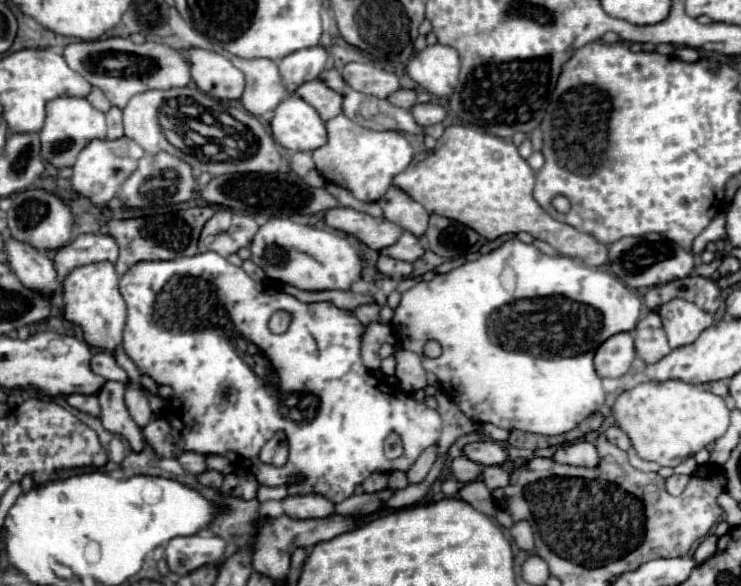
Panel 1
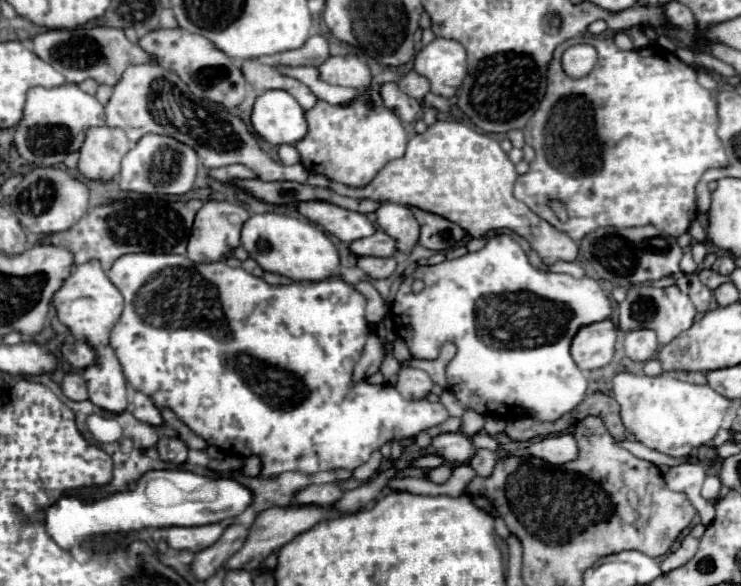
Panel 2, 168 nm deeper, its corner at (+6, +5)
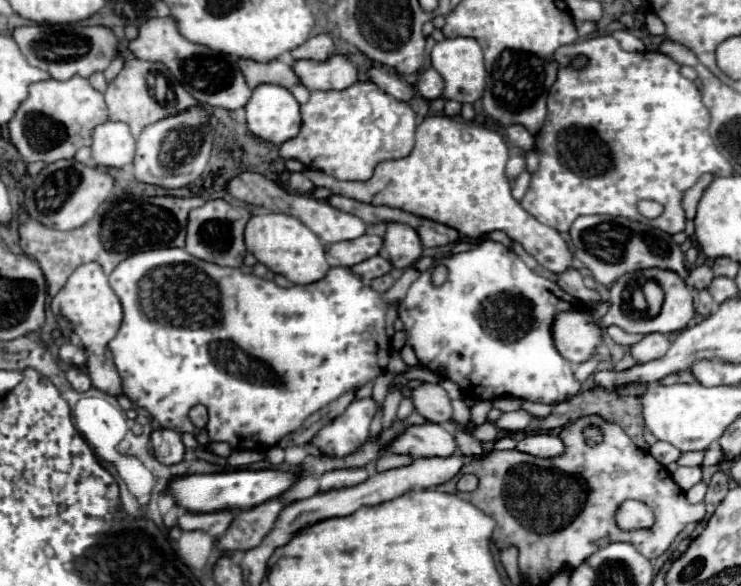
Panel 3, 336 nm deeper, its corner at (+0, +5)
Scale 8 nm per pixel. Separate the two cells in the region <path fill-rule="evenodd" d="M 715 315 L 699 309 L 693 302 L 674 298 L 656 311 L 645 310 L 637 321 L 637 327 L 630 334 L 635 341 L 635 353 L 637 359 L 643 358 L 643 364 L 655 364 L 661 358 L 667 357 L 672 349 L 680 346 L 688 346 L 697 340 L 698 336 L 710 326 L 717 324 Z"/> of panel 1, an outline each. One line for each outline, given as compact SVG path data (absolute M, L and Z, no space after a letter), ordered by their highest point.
M674 298L656 310L672 349L688 346L710 326L717 324L715 315L699 309L693 302Z
M645 310L630 334L635 341L636 357L639 360L643 358L643 364L655 364L672 352L656 311Z

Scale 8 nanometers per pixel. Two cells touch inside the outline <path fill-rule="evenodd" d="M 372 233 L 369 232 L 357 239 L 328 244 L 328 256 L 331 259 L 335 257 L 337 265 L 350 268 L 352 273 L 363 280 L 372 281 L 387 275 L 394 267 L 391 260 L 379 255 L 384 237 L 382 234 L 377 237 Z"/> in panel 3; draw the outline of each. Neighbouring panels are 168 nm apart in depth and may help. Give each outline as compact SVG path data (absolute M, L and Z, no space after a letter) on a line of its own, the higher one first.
M369 232L366 235L357 237L357 239L328 244L328 256L331 259L335 257L337 265L348 268L375 257L382 250L384 237L382 234L377 237L377 235L372 235L372 233Z
M377 254L375 257L371 257L371 259L353 265L353 267L350 267L350 270L363 280L372 281L372 279L378 279L378 277L387 275L393 268L391 260Z

